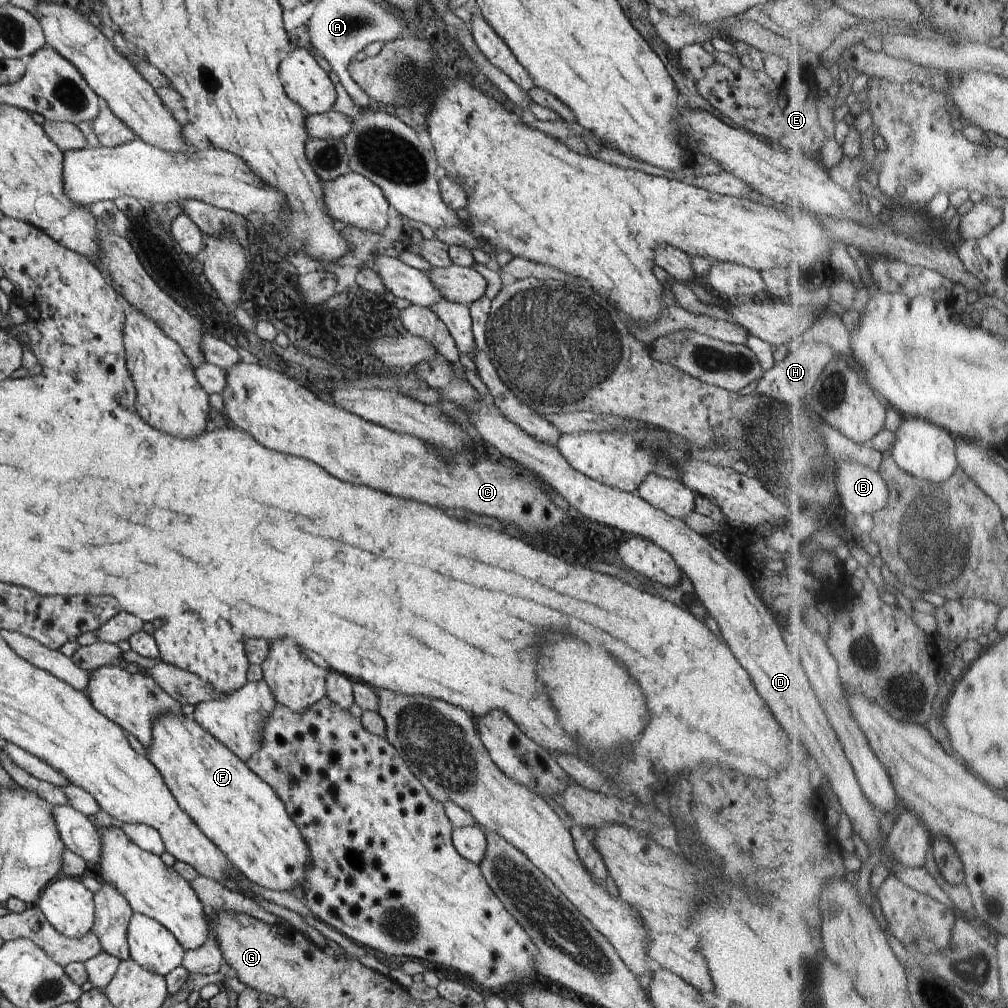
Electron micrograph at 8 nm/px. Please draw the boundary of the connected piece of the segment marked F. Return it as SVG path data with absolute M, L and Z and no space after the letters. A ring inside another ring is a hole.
M164 713L157 716L152 723L152 738L147 750L147 759L156 766L162 775L166 786L170 789L176 802L182 810L185 810L189 817L196 823L196 826L228 857L228 860L235 866L236 870L244 875L251 883L273 891L289 891L300 881L304 880L305 870L311 865L309 860L308 845L304 842L299 828L294 824L290 815L286 812L284 803L277 797L274 789L264 782L255 772L246 766L229 748L226 748L219 740L216 740L209 732L206 732L196 719L188 718L183 713Z

